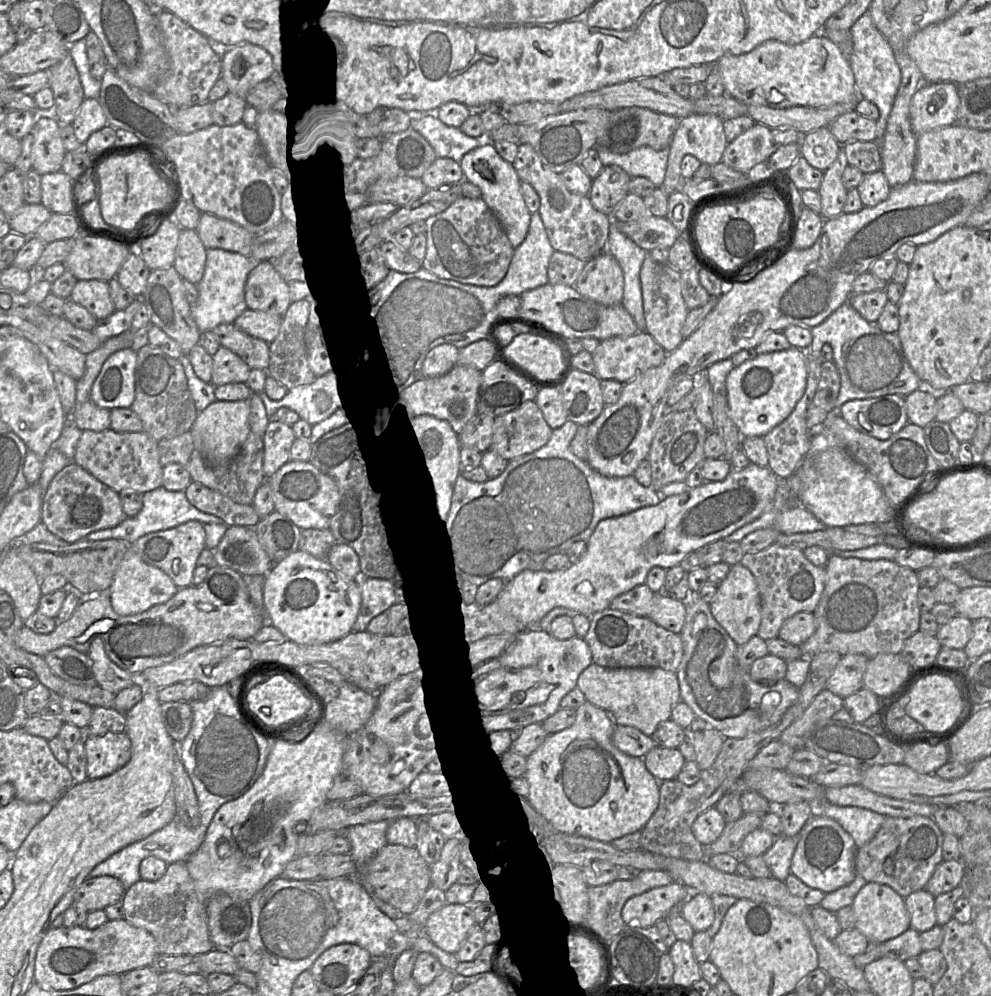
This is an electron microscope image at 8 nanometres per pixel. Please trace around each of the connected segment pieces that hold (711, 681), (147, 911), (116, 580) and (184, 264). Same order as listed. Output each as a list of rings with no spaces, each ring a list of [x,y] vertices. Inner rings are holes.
[[[697,595],[687,601],[686,618],[679,633],[683,657],[677,670],[680,698],[696,717],[714,727],[724,738],[742,739],[765,730],[780,720],[798,699],[799,689],[786,679],[767,686],[751,679],[750,673],[736,675],[736,642],[713,617],[709,603]]]
[[[184,861],[169,864],[158,881],[141,879],[133,884],[126,890],[121,902],[123,919],[148,931],[157,942],[159,954],[194,956],[214,949],[208,931],[207,902],[199,899]]]
[[[130,548],[116,569],[111,586],[108,589],[113,610],[122,616],[142,613],[154,605],[166,603],[178,591],[171,578],[161,569],[146,564]]]
[[[181,229],[173,267],[182,279],[198,284],[204,274],[206,248],[196,230]]]

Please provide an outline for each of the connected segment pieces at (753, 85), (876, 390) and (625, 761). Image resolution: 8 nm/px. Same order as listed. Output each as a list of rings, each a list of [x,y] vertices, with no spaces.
[[[822,33],[795,45],[767,40],[745,54],[724,54],[712,68],[720,73],[726,94],[745,105],[762,105],[774,109],[794,106],[820,108],[843,103],[857,95],[848,59]]]
[[[848,302],[811,328],[811,335],[810,348],[816,356],[821,356],[824,344],[832,347],[832,361],[840,375],[840,391],[835,407],[841,407],[849,400],[889,394],[905,397],[922,386],[922,381],[905,357],[898,334],[884,332],[876,322],[866,321]]]
[[[584,702],[576,710],[572,726],[547,736],[526,759],[527,802],[557,834],[582,836],[611,843],[642,831],[659,804],[659,781],[647,770],[643,758],[621,752],[613,743],[615,722],[602,708]]]

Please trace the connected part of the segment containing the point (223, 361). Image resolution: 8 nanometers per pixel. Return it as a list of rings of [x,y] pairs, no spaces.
[[[220,346],[213,355],[211,383],[216,387],[227,383],[246,383],[251,368],[230,349]]]

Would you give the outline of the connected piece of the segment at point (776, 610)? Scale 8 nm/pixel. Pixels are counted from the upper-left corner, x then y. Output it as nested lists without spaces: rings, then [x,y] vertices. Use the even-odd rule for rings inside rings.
[[[772,544],[756,553],[745,553],[740,563],[753,574],[760,594],[761,623],[757,636],[767,641],[776,638],[783,623],[798,612],[813,613],[816,609],[826,583],[826,567],[815,566],[804,555],[803,550]]]

